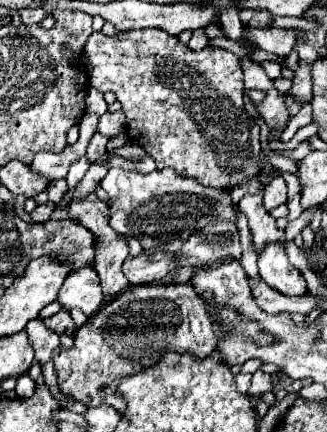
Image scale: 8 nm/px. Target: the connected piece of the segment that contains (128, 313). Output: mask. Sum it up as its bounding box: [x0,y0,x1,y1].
[52,283,216,415]

